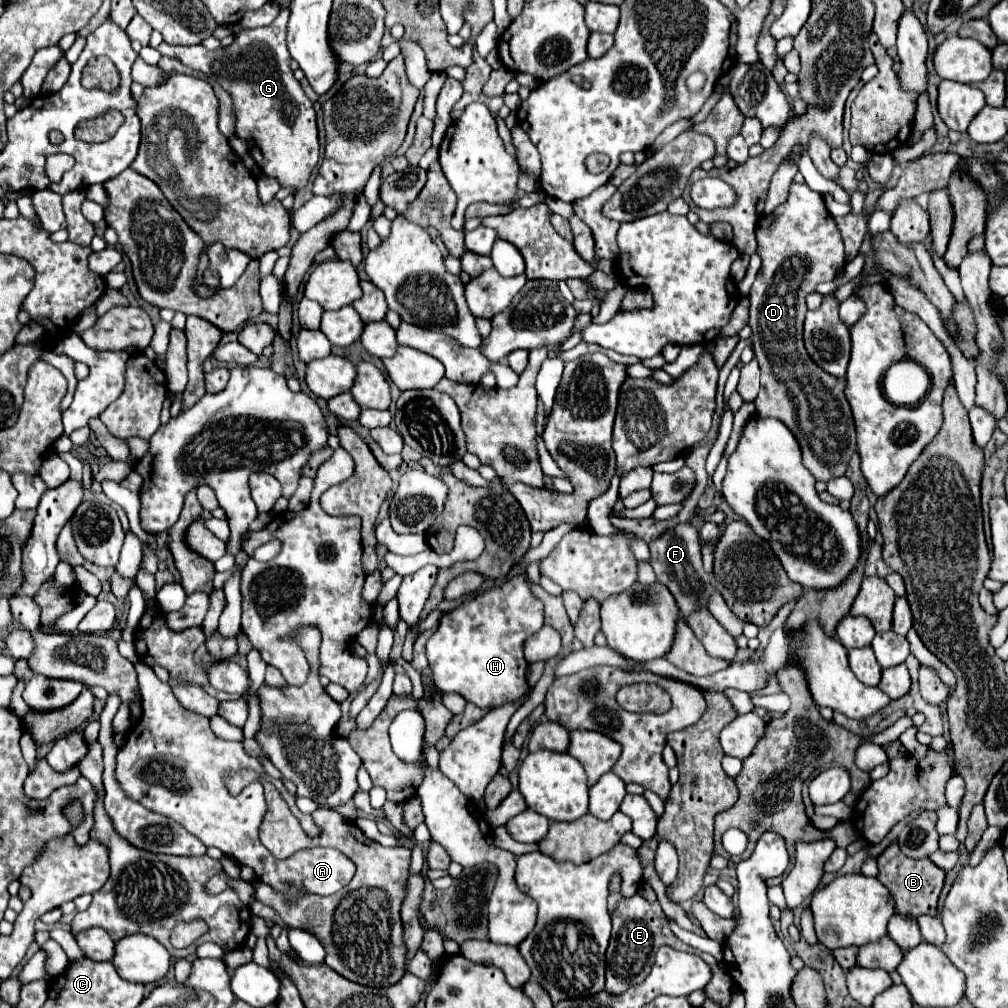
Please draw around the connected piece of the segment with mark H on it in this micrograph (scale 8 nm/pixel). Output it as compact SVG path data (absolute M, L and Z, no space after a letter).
M523 576L497 586L441 618L425 652L435 674L435 686L457 692L479 708L497 708L529 692L523 644L543 626L543 602L537 600Z

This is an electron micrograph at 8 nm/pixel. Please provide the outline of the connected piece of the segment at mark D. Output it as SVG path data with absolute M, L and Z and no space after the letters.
M793 184L789 200L761 218L757 254L763 266L747 294L753 352L761 368L761 392L755 400L757 416L781 420L797 438L805 468L811 470L815 480L827 482L845 474L857 446L851 408L843 392L845 380L819 368L803 346L805 296L819 282L833 280L845 262L843 238L825 210L823 196L807 184Z

